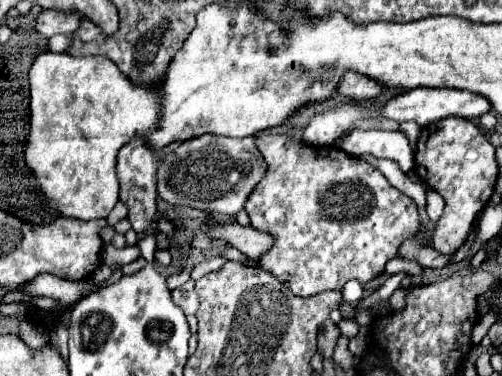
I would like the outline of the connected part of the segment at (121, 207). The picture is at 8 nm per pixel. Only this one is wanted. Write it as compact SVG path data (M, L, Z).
M119 200L110 214L106 217L108 225L114 226L121 219L127 217L127 214L128 209L126 208L125 204Z

